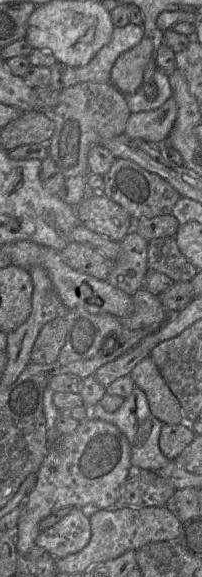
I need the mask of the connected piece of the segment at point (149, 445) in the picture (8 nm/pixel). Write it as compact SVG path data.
M135 386L132 394L125 398L122 406L114 411L107 412L99 403L90 408L90 417L102 419L116 425L127 437L131 446L131 465L134 470L153 470L166 466L170 460L167 459L159 448L159 436L163 423L150 411L146 394Z

